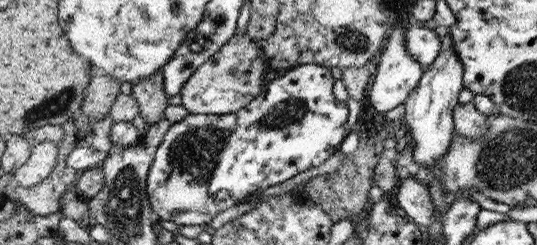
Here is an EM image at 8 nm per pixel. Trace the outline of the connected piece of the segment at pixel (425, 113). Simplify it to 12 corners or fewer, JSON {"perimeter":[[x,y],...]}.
{"perimeter":[[452,47],[405,102],[414,160],[434,168],[454,141],[463,66]]}

